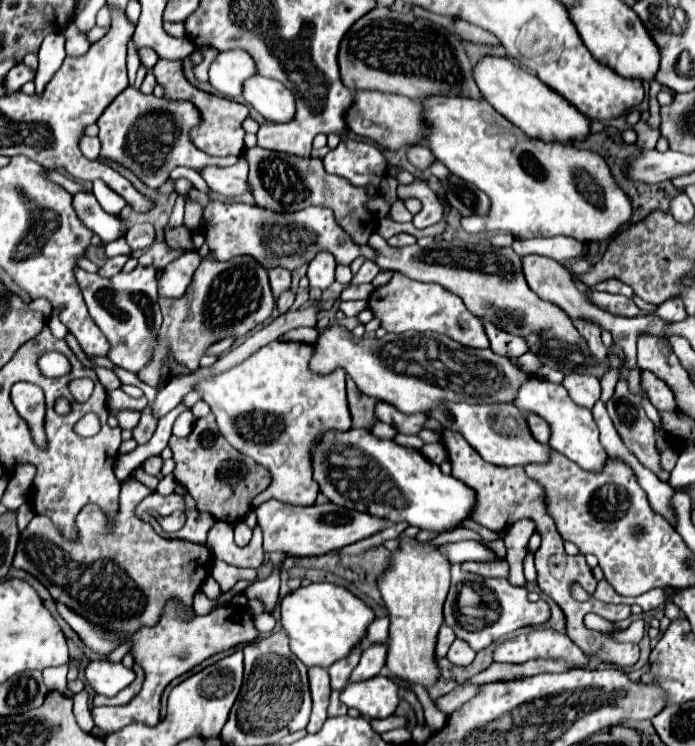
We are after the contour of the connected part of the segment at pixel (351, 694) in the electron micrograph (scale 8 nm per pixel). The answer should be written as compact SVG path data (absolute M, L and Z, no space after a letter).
M379 674L363 682L349 682L341 690L341 700L367 718L387 718L399 704L399 686L391 678Z

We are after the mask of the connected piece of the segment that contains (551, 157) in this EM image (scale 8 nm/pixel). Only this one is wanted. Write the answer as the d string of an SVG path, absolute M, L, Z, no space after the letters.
M435 96L423 100L425 118L429 122L429 146L451 174L475 184L491 198L491 214L469 216L461 219L461 226L467 232L509 232L515 238L523 236L569 236L577 242L599 242L613 238L623 224L633 216L631 198L615 182L603 156L591 150L579 150L575 146L547 144L529 138L515 124L503 118L485 100L467 100L461 96L447 98Z

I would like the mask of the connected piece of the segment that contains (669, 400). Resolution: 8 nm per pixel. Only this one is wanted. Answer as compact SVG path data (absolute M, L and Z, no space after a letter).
M641 370L641 388L647 392L651 404L657 410L677 412L677 402L675 402L673 390L663 380L659 380L651 370Z

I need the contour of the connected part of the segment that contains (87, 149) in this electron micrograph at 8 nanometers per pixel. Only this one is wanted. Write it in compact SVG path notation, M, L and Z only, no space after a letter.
M81 138L81 150L89 160L97 160L99 158L99 150L101 150L101 140L99 138Z

